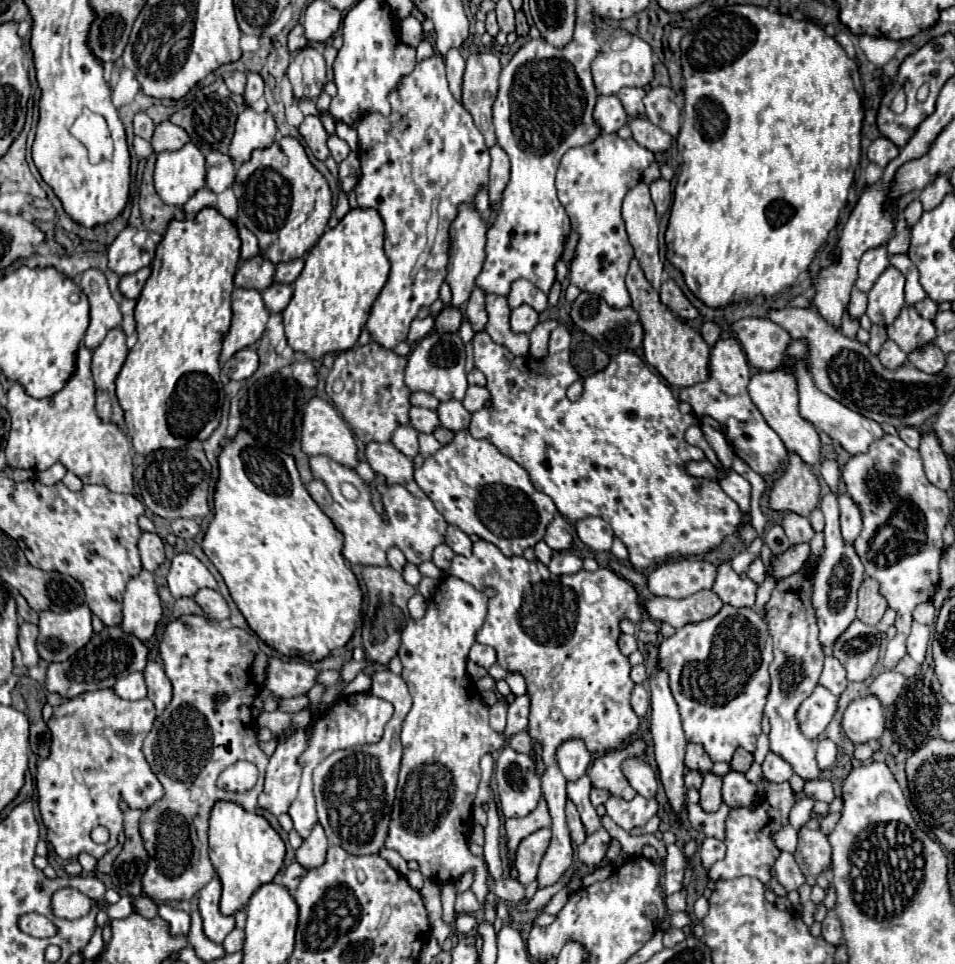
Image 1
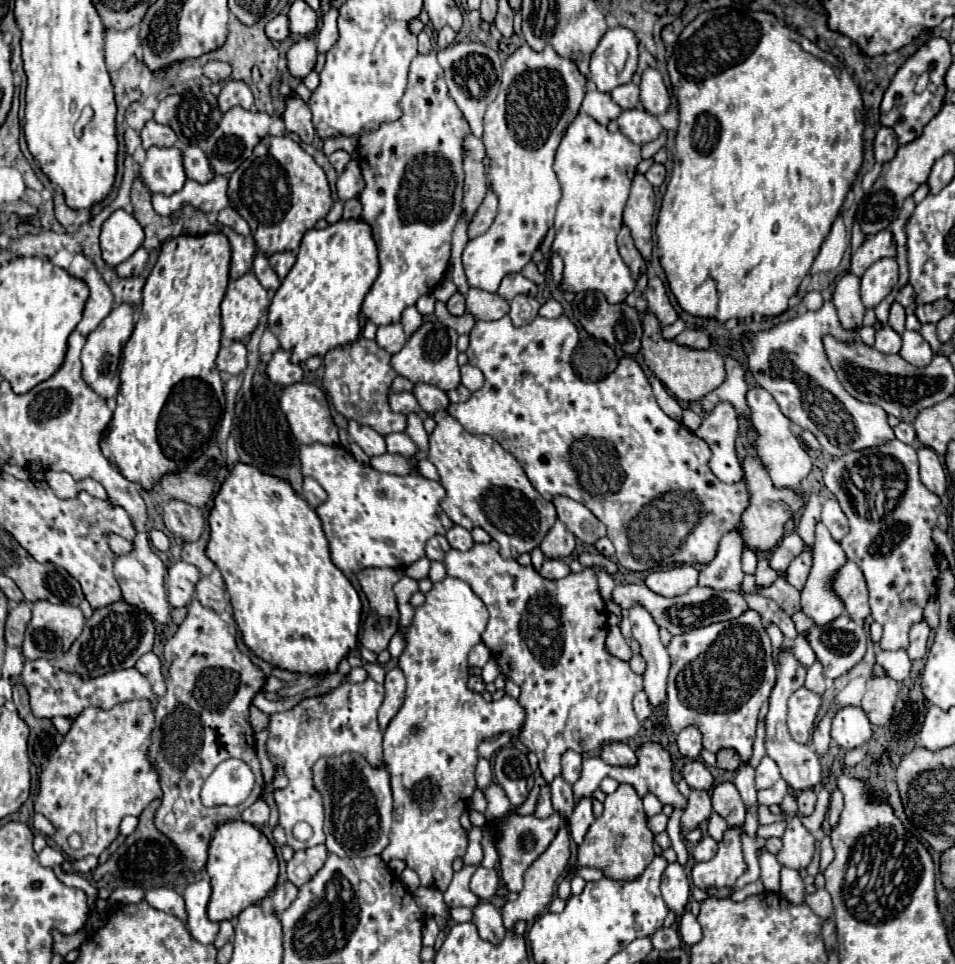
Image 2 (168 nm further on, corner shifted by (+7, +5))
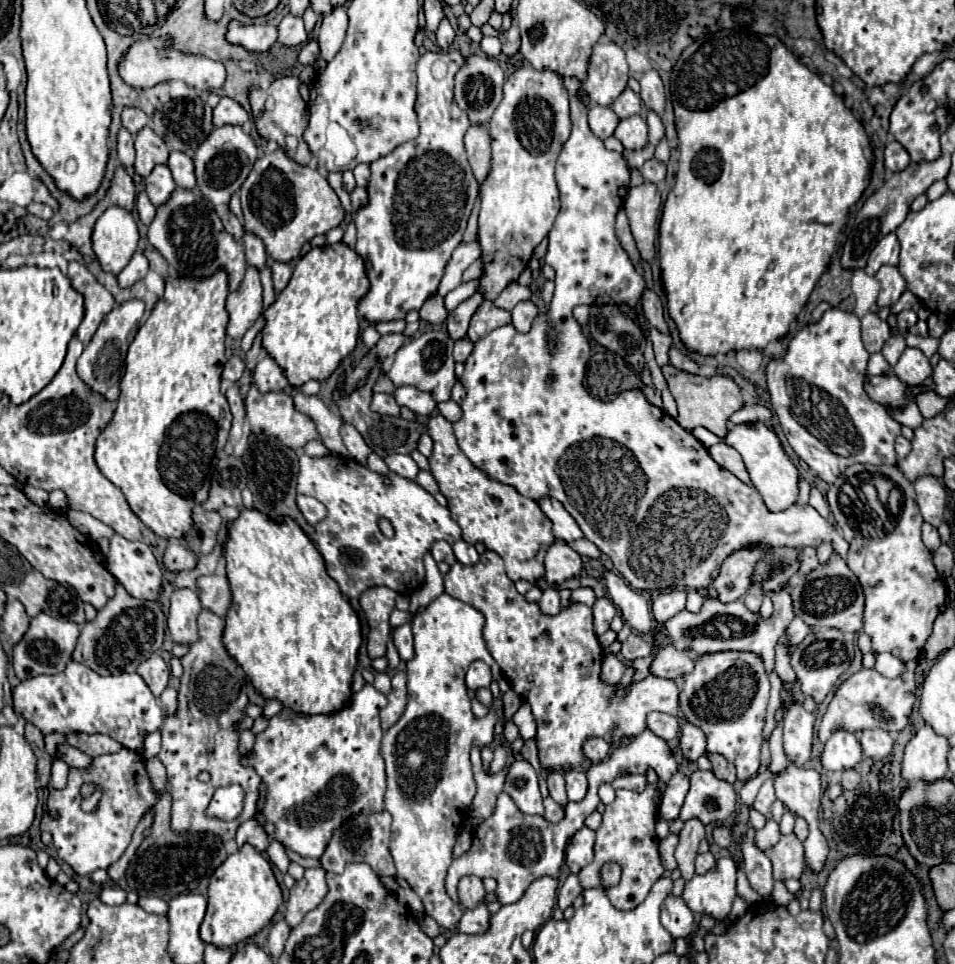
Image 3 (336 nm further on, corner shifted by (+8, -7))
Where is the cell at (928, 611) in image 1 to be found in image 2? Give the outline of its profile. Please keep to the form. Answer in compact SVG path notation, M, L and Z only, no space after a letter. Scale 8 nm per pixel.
M936 599L928 601L928 605L924 607L924 617L932 629L938 627L938 601Z

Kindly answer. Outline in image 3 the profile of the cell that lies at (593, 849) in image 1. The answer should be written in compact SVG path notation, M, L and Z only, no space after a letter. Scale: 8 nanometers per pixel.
M647 783L645 791L629 791L629 789L617 789L617 797L613 803L605 805L603 811L603 823L597 829L595 839L595 859L579 873L579 881L583 889L599 887L601 877L599 871L605 863L615 861L621 865L623 875L617 887L607 889L607 897L615 909L629 911L635 909L649 893L651 885L663 875L663 865L659 859L659 839L655 833L657 823L657 809L659 809L659 787L661 783Z

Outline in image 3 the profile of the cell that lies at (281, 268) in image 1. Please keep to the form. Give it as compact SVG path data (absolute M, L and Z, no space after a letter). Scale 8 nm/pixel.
M273 263L273 283L275 283L275 293L283 291L285 285L289 283L291 279L291 273L293 273L293 267L289 263Z

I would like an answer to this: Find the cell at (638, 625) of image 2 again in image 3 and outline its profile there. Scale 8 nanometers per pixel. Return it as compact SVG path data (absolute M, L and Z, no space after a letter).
M603 569L601 575L605 579L607 597L611 597L611 601L623 611L625 623L631 625L637 633L647 635L653 627L651 625L651 609L649 609L647 599L639 591L631 589L621 575L617 575L609 569Z

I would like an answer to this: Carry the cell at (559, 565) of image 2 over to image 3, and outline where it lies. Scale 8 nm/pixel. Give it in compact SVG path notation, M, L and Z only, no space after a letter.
M547 587L543 591L543 597L539 601L539 607L545 615L557 615L561 611L561 599L559 599L559 591L555 587Z

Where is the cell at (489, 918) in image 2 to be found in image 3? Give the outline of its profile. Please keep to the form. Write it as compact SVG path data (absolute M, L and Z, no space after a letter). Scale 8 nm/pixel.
M479 903L475 909L463 911L463 917L457 923L459 933L483 933L485 925L489 925L489 911L485 903Z

